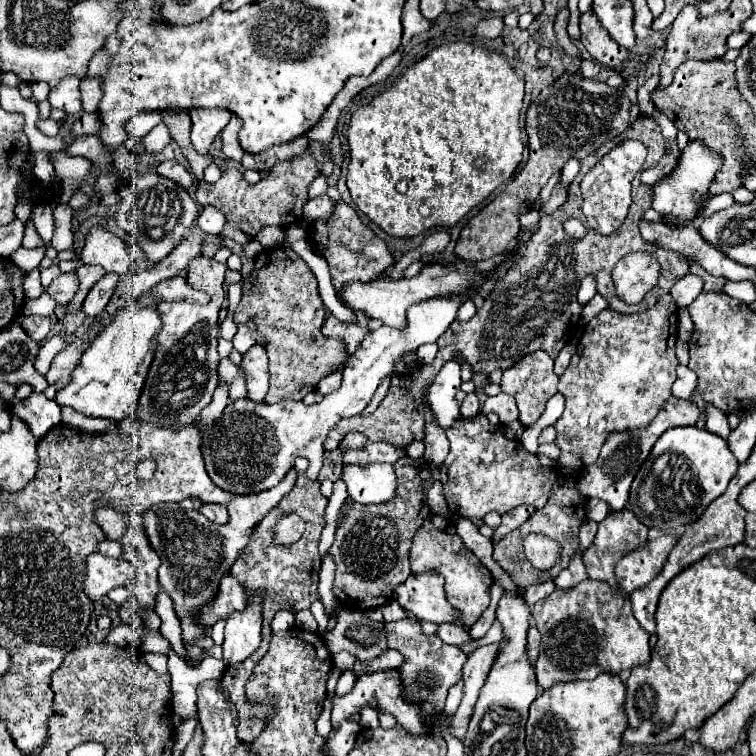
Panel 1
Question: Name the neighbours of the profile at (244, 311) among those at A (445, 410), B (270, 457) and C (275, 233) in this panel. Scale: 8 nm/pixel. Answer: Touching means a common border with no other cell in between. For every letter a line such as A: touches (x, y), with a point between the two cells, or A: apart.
A: apart
B: touches (282, 400)
C: touches (273, 247)

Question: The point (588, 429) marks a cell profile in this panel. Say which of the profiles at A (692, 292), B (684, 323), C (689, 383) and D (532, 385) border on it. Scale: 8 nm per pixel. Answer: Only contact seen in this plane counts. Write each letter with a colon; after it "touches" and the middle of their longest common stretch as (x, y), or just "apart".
A: touches (674, 301)
B: touches (676, 323)
C: touches (674, 380)
D: touches (557, 385)

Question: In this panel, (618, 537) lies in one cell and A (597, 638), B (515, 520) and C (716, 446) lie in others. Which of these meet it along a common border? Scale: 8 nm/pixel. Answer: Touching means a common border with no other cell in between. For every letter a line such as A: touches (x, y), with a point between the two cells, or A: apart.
A: touches (601, 580)
B: apart
C: touches (636, 517)

